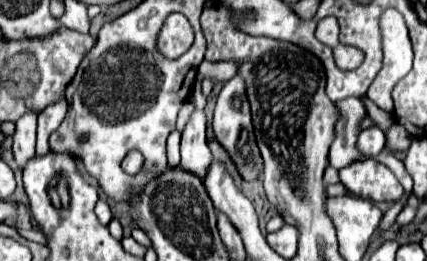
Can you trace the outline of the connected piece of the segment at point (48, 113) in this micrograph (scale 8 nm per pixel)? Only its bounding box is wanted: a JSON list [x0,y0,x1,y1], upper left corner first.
[37,97,67,153]

